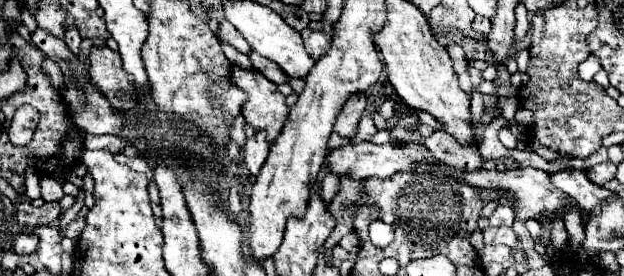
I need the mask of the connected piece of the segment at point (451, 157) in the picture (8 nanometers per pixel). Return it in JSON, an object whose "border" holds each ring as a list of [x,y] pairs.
{"border":[[[434,131],[428,139],[426,139],[426,147],[428,151],[438,157],[438,161],[454,167],[454,169],[480,169],[482,167],[482,157],[476,149],[472,147],[462,147],[454,141],[454,137],[450,137],[448,133],[442,131]]]}

